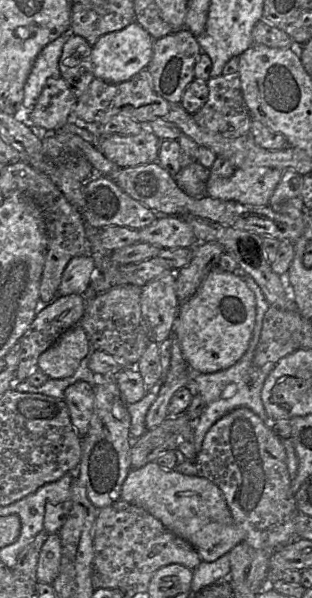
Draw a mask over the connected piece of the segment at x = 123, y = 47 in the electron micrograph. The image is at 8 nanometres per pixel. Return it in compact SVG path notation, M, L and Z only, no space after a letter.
M133 21L119 31L102 35L91 51L94 76L109 83L130 80L149 66L154 53L154 42L152 36L137 21Z

